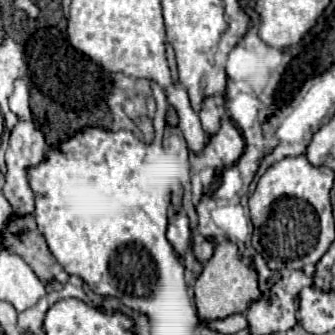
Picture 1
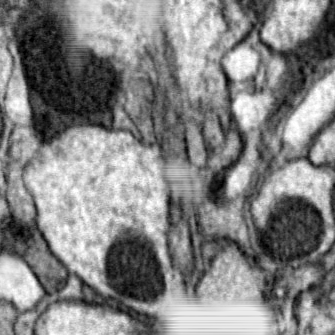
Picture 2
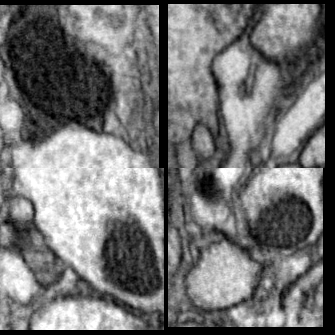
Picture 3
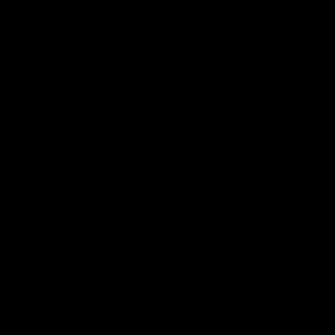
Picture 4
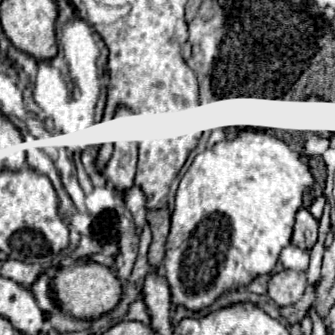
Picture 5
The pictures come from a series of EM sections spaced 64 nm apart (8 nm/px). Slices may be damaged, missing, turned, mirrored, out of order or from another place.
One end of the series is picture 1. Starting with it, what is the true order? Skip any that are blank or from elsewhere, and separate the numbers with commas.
1, 2, 3, 5

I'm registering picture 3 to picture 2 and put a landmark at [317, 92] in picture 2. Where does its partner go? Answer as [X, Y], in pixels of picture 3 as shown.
[307, 96]

